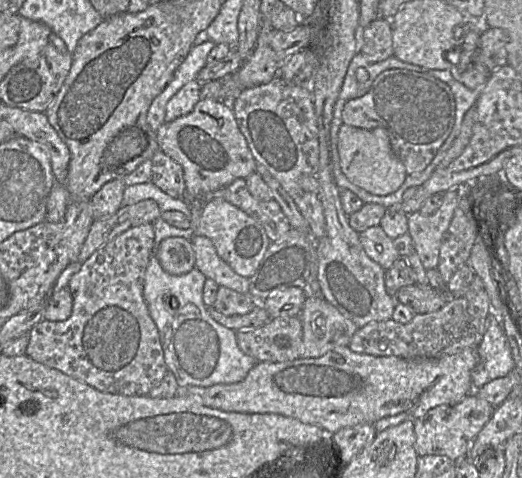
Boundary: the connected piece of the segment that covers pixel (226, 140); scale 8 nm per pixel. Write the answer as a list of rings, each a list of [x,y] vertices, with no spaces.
[[[200,98],[190,113],[163,123],[157,130],[157,141],[159,148],[183,168],[184,200],[192,211],[192,226],[201,215],[206,193],[226,187],[237,178],[246,179],[256,170],[257,162],[226,101]]]

